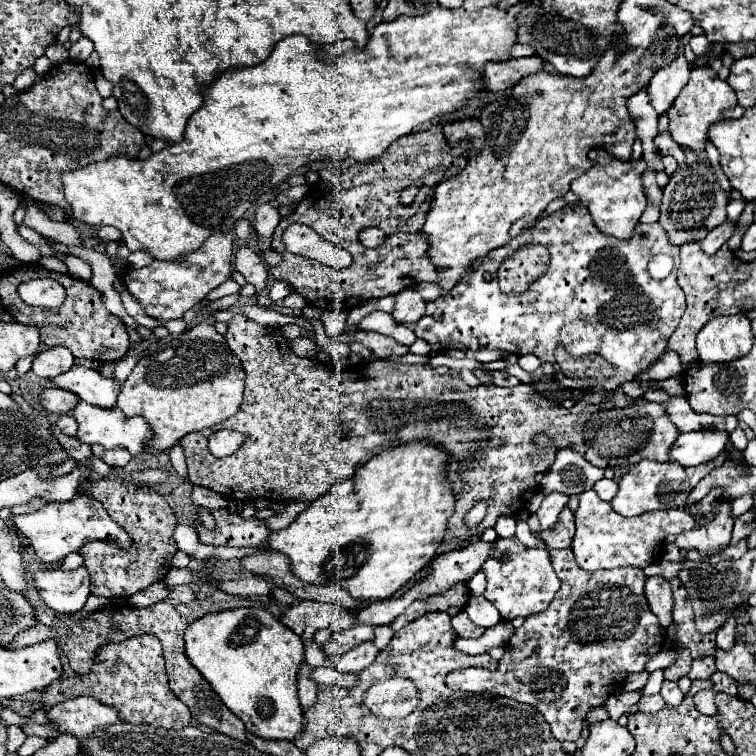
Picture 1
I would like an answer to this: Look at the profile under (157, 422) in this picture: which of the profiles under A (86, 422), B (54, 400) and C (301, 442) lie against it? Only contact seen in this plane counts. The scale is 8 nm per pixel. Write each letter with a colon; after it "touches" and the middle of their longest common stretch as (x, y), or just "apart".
A: touches (143, 419)
B: apart
C: touches (242, 393)

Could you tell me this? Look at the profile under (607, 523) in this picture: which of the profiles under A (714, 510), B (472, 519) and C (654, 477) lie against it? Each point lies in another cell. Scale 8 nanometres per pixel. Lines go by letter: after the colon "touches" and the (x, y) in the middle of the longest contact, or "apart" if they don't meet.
A: touches (689, 528)
B: apart
C: touches (643, 512)

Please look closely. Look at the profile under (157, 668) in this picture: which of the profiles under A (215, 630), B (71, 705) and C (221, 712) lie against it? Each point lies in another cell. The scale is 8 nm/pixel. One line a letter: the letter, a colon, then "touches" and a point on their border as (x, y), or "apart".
A: apart
B: touches (88, 696)
C: touches (164, 665)

